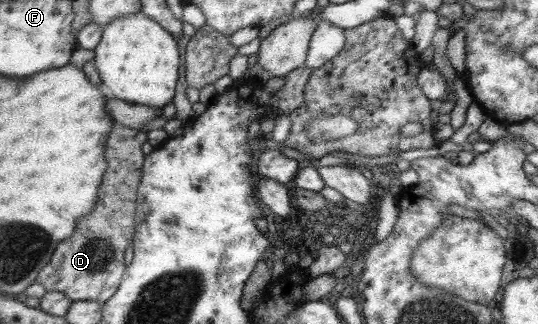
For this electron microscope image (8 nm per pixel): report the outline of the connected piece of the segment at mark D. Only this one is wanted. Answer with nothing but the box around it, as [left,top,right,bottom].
[37,122,147,305]

